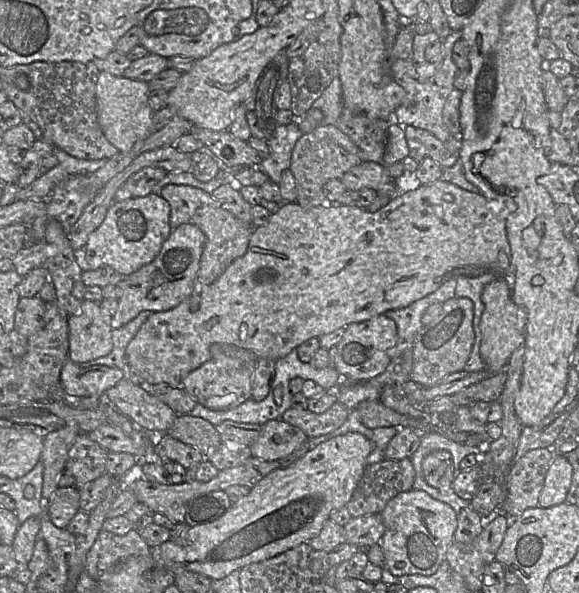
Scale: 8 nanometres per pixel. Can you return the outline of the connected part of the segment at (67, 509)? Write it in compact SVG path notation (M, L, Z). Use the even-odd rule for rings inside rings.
M75 486L58 487L54 491L46 512L55 526L66 528L80 510L79 493L79 489Z

